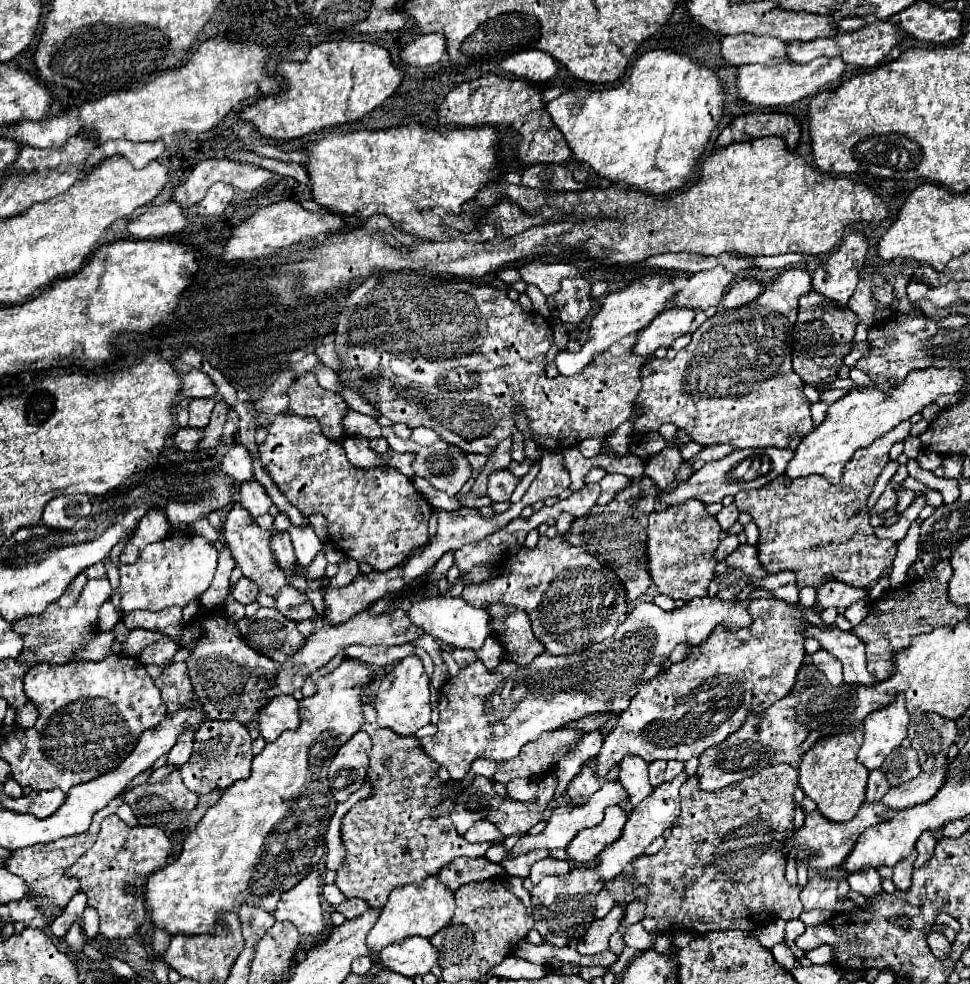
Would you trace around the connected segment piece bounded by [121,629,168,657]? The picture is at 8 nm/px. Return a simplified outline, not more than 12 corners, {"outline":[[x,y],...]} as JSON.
{"outline":[[135,629],[121,643],[125,657],[139,657],[143,645],[168,637],[157,631]]}

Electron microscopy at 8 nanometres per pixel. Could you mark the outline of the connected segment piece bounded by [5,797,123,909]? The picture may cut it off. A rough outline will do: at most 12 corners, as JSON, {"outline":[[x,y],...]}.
{"outline":[[115,797],[85,833],[17,849],[5,869],[29,893],[65,909],[77,881],[63,871],[97,839],[101,821],[123,805]]}

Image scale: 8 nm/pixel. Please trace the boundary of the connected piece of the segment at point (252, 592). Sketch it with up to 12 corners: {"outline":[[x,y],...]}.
{"outline":[[247,577],[235,583],[233,597],[243,605],[253,603],[259,593]]}

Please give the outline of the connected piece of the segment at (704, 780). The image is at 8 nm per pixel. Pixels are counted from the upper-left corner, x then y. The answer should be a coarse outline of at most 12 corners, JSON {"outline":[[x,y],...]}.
{"outline":[[793,693],[763,717],[705,749],[701,789],[723,789],[761,769],[797,769],[801,743]]}

